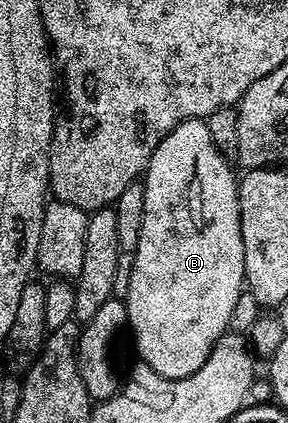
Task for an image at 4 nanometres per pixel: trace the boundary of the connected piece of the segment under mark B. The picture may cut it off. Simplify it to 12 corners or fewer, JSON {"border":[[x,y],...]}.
{"border":[[205,120],[144,174],[137,357],[186,378],[244,292],[239,178]]}

